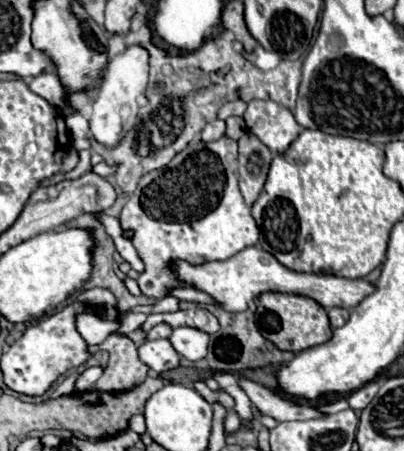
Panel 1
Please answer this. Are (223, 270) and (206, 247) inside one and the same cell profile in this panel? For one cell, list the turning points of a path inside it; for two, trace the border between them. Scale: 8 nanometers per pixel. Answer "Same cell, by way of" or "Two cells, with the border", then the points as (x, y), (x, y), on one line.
Two cells, with the border (177, 264), (177, 262), (185, 262), (185, 264), (196, 266), (208, 264), (212, 261), (227, 261), (235, 257), (240, 251), (257, 245)

